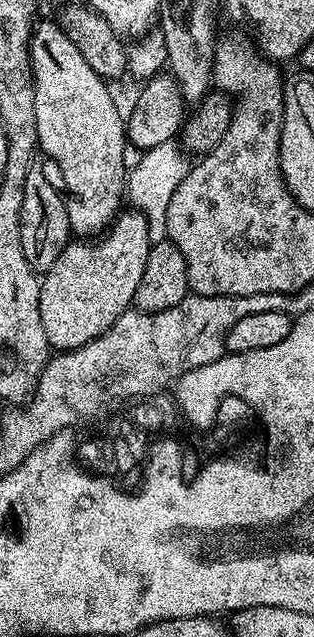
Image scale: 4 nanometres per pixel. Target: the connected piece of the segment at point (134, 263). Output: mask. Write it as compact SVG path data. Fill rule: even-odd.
M125 210L104 234L96 238L77 238L65 245L49 271L40 277L39 318L43 322L43 334L47 334L50 349L72 350L99 338L112 326L115 318L119 318L119 314L131 307L135 286L139 286L143 266L147 266L150 246L148 228L149 222L144 214Z

